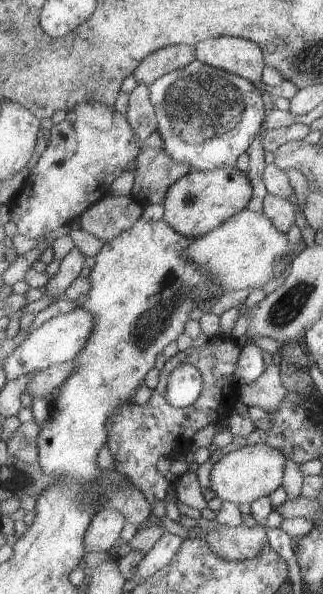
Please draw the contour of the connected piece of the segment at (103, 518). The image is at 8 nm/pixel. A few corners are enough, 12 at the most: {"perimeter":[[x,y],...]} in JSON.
{"perimeter":[[99,510],[86,532],[87,552],[110,553],[126,515]]}

